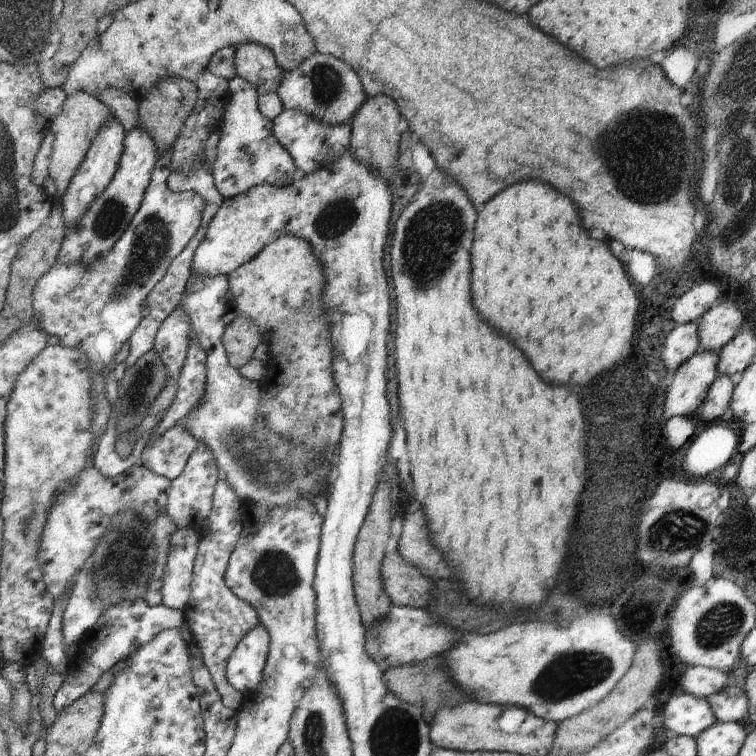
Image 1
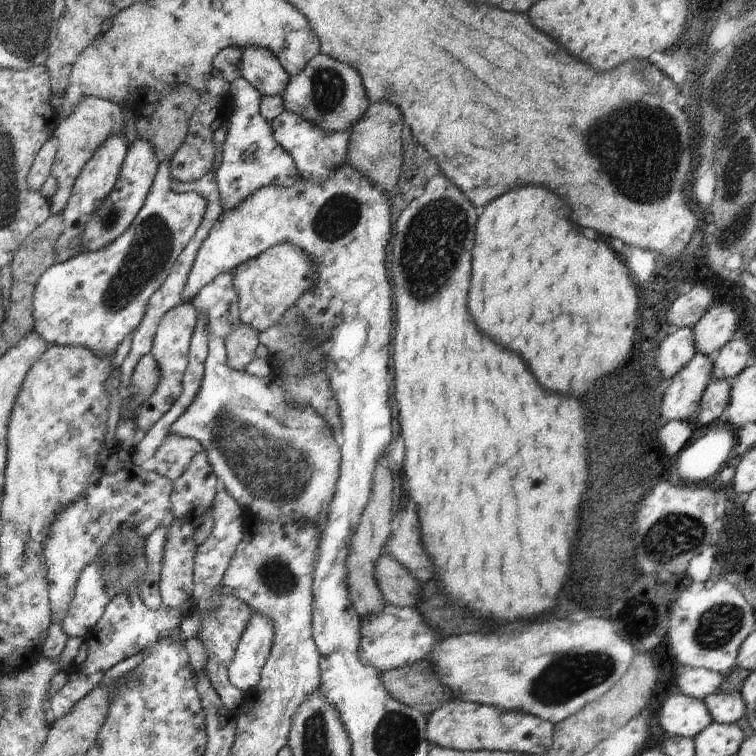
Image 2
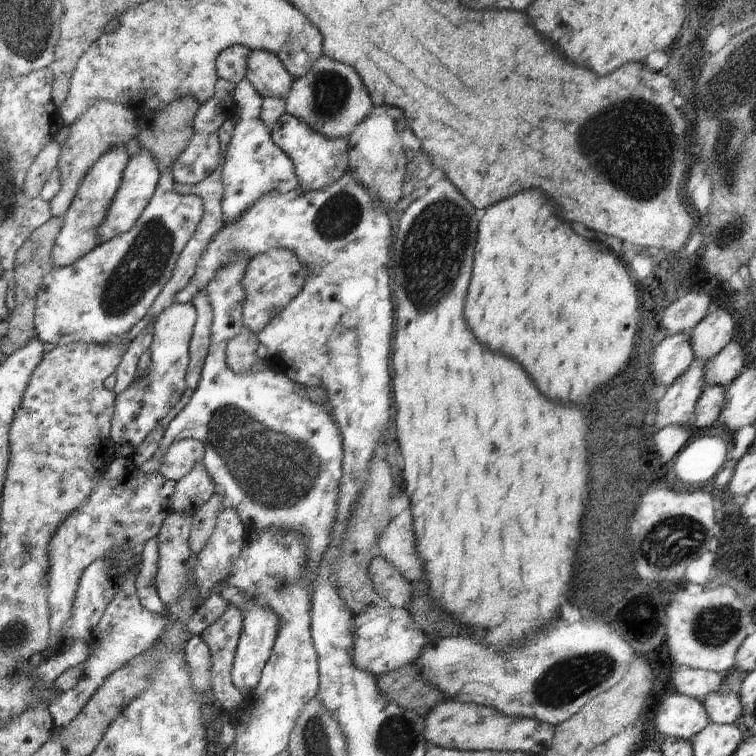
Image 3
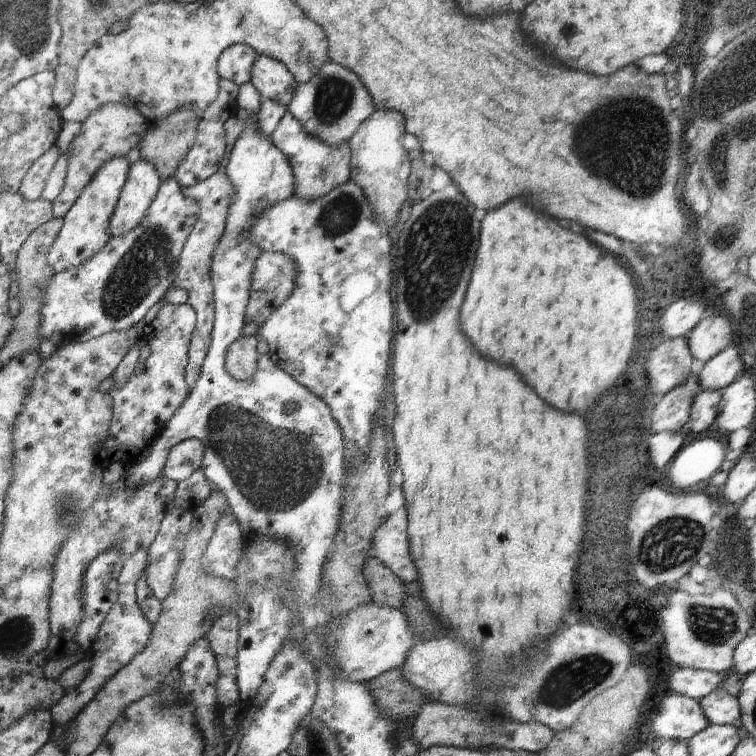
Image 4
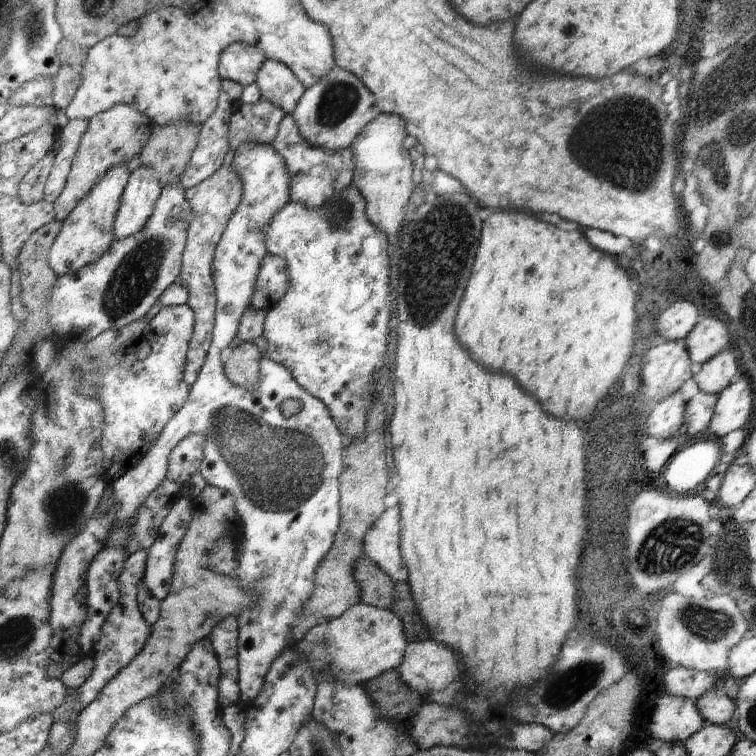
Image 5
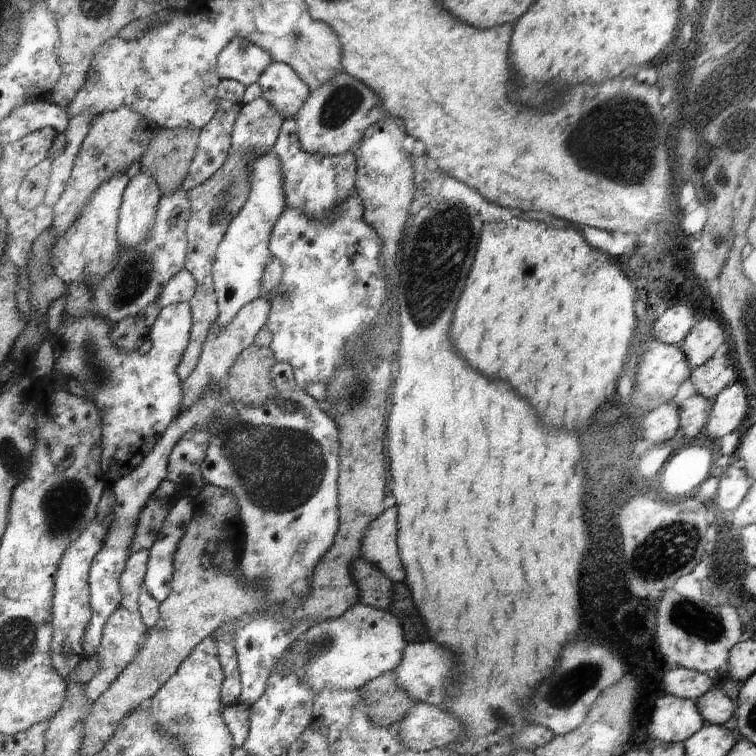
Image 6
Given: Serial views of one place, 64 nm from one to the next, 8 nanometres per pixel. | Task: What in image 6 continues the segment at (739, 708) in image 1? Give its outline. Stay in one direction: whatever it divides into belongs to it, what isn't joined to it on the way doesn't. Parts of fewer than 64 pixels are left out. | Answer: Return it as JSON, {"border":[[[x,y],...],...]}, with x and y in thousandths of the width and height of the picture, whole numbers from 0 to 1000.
{"border":[[[942,910],[918,926],[934,958],[956,959],[972,944],[974,934],[952,911]]]}

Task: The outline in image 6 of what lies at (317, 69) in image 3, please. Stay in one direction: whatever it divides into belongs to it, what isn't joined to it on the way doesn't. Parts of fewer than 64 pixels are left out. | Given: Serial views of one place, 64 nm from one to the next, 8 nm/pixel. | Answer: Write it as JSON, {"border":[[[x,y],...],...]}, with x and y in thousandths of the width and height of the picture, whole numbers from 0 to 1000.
{"border":[[[452,95],[421,119],[411,120],[389,157],[399,198],[419,208],[438,208],[455,202],[468,204],[478,192],[485,169],[505,156],[508,143],[503,138],[503,130],[479,108]]]}

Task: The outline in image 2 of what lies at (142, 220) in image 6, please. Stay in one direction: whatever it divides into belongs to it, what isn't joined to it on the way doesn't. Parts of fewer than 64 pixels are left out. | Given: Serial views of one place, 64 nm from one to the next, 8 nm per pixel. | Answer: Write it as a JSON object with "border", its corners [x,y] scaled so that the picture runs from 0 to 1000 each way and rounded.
{"border":[[[181,180],[181,184],[173,192],[169,192],[168,197],[169,201],[160,220],[152,247],[135,266],[128,280],[123,280],[124,286],[115,294],[115,300],[111,303],[110,315],[107,316],[106,335],[136,329],[163,307],[167,307],[190,272],[196,255],[200,253],[210,218],[201,192],[194,185],[185,184]]]}

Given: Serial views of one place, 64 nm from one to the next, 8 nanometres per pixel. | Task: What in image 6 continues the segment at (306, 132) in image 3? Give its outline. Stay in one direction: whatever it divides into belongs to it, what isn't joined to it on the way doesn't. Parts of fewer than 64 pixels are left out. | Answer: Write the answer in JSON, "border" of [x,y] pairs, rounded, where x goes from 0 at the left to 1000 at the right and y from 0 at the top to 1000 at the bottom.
{"border":[[[390,157],[373,160],[372,173],[361,193],[369,209],[378,274],[397,279],[399,284],[429,288],[437,272],[454,269],[468,257],[472,214],[466,202],[438,208],[419,208],[399,198]]]}

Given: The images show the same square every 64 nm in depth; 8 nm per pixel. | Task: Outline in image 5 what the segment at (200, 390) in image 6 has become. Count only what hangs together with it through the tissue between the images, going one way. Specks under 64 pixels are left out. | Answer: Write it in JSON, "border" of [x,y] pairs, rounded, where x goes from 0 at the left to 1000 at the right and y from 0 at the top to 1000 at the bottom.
{"border":[[[325,409],[319,418],[311,446],[292,463],[292,479],[299,481],[307,471],[308,463],[320,454],[333,451],[348,442],[351,411],[344,409]]]}

